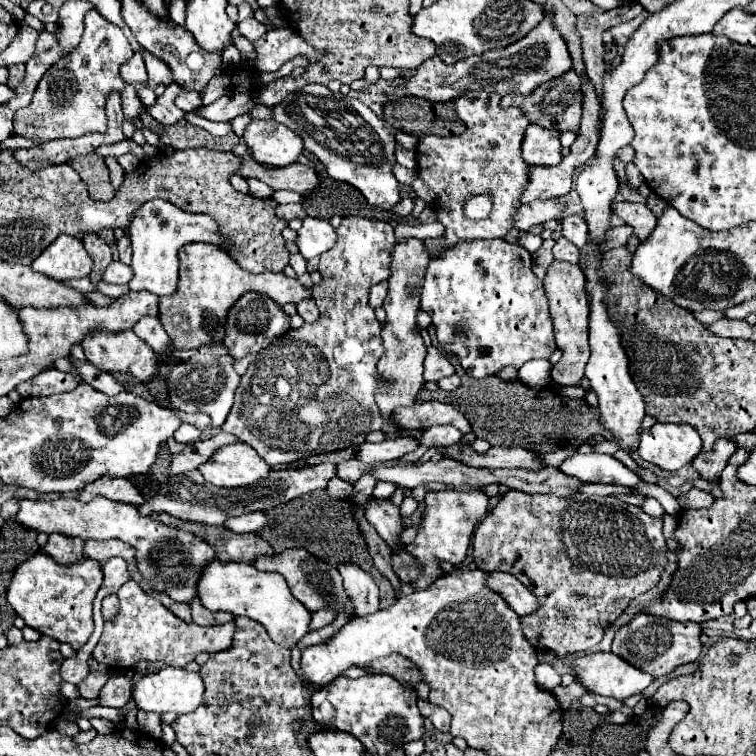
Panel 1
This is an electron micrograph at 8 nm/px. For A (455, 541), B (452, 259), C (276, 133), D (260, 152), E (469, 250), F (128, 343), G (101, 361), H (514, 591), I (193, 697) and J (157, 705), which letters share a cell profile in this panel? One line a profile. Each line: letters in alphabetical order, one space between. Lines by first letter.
A
B E
C D
F G
H
I J

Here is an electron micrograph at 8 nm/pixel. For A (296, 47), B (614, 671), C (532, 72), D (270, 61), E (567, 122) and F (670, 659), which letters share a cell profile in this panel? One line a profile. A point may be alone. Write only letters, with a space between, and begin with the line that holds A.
A D
B
C
E
F

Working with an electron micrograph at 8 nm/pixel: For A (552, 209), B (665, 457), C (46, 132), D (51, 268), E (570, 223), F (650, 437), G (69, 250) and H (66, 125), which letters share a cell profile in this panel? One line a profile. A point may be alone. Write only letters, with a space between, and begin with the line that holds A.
A
B F
C H
D G
E

